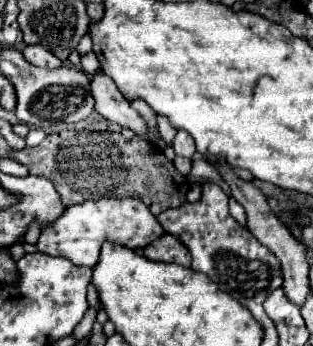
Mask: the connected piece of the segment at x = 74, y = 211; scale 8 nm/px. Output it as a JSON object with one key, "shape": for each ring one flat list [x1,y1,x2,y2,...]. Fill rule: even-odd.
{"shape":[[99,198,99,200,87,200,83,204,69,206,65,214,59,218,59,222,47,226,41,230,37,250,49,256,61,256,77,266,89,266,93,268,99,260,101,244,121,244,131,250,145,248,159,236,163,236,165,230,157,222,157,218,149,212,149,208,137,200,137,198]]}

